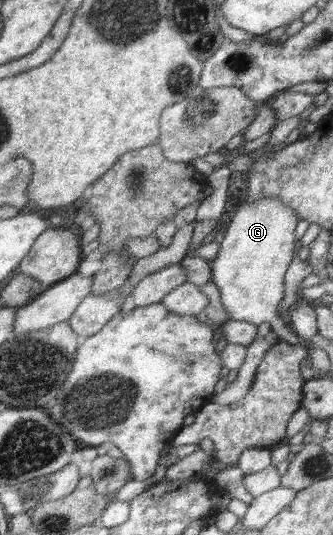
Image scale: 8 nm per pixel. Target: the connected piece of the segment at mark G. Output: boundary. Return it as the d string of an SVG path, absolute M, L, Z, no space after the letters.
M276 197L258 199L257 201L244 201L236 214L227 223L225 233L220 235L219 251L211 265L211 280L219 288L220 301L232 320L256 323L269 322L272 330L278 332L280 340L290 344L300 344L301 339L292 331L284 318L278 318L278 305L284 300L284 274L291 263L292 244L296 240L294 228L298 224L298 214Z

